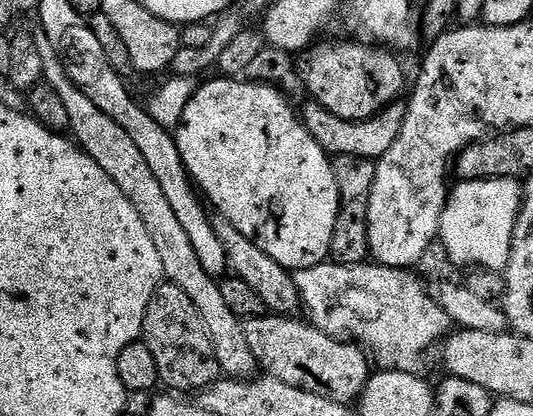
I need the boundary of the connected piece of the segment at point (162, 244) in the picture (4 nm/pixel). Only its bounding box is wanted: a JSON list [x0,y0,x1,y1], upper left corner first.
[39,46,257,380]

